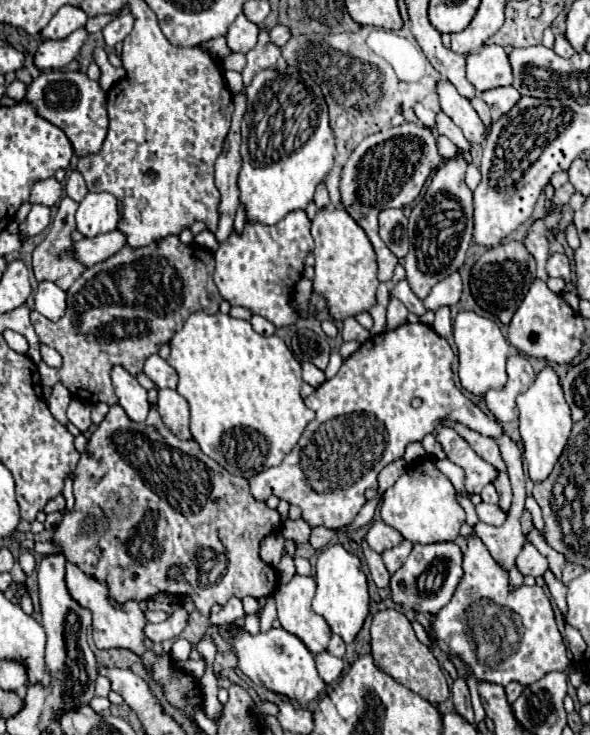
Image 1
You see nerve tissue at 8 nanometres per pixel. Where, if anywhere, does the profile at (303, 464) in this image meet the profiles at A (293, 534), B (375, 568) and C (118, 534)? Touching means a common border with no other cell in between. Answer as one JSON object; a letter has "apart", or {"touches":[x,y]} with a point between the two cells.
{"A":{"touches":[306,523]},"B":"apart","C":{"touches":[252,494]}}

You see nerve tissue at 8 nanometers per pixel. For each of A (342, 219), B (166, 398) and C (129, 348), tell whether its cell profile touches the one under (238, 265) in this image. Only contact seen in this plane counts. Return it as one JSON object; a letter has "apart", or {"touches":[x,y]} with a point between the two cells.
{"A":{"touches":[311,236]},"B":"apart","C":{"touches":[213,279]}}

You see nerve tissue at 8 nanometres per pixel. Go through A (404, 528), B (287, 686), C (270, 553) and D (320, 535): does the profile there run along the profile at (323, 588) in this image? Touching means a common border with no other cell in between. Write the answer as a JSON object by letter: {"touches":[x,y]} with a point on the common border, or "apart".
{"A":"apart","B":"apart","C":"apart","D":{"touches":[326,546]}}

